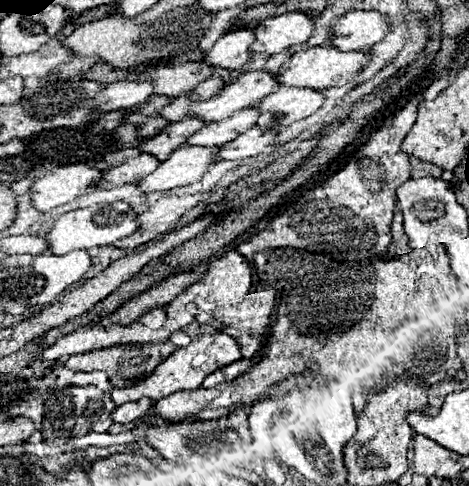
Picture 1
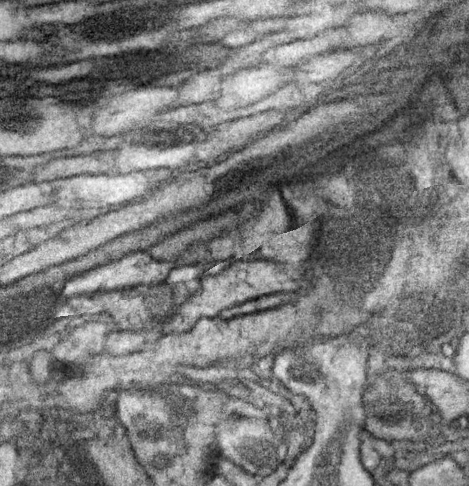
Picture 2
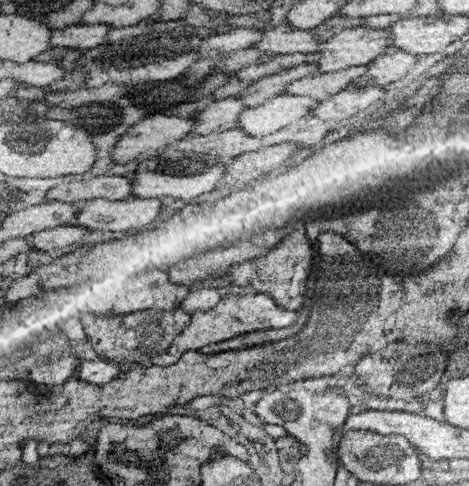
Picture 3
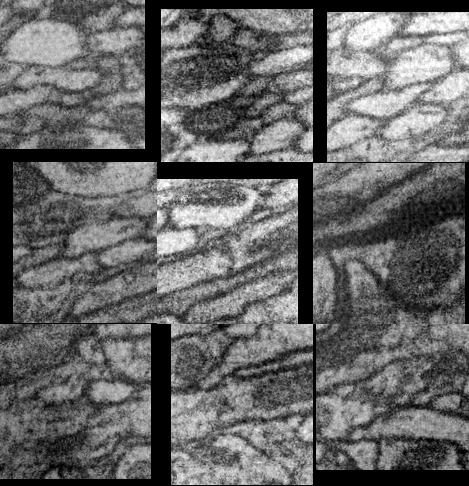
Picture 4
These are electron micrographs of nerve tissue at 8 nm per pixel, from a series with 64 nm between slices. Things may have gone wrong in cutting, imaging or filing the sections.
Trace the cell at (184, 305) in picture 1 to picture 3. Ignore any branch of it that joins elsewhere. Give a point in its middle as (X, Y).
(284, 274)

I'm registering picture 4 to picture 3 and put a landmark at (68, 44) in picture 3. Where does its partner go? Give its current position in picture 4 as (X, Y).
(92, 50)

